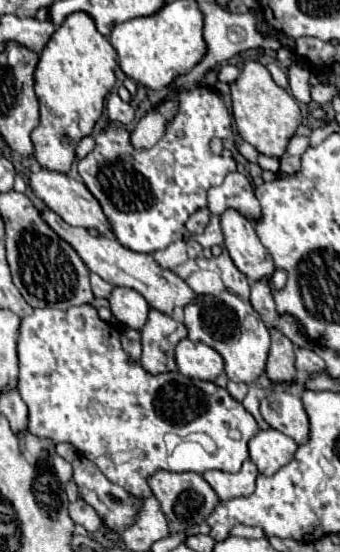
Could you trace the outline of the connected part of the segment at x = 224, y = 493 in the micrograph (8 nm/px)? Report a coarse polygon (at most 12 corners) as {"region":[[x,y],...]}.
{"region":[[245,461],[239,473],[207,471],[205,481],[221,501],[255,491],[257,467]]}

